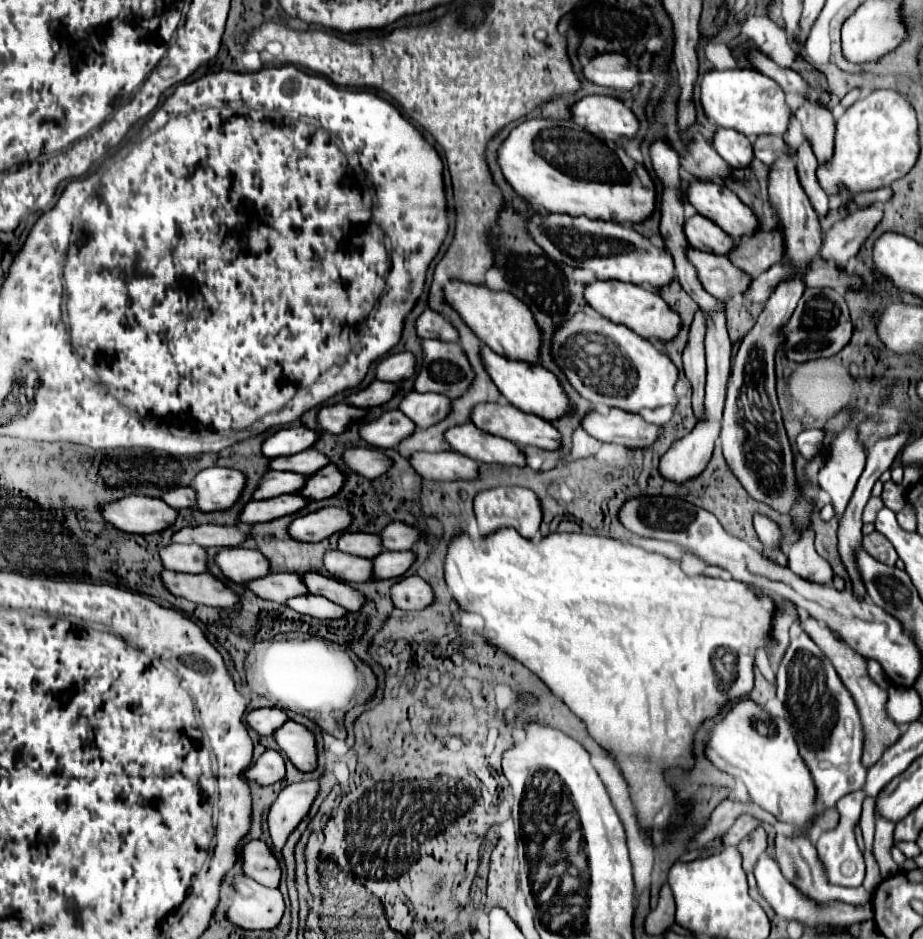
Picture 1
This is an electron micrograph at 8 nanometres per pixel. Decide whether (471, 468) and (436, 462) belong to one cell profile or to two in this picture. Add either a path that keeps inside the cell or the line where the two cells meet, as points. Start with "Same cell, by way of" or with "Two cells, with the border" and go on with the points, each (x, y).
Same cell, by way of (454, 464)

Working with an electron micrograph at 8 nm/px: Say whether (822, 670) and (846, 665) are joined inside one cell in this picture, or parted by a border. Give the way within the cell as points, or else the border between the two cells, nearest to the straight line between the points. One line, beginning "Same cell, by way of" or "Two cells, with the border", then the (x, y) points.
Two cells, with the border (797, 622), (801, 629), (823, 650), (828, 660), (831, 660), (841, 681), (846, 684), (847, 689), (850, 689), (851, 695), (854, 696), (862, 718)

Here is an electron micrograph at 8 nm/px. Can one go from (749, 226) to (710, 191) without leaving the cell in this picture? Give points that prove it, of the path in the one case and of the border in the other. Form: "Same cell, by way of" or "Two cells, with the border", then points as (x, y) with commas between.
Same cell, by way of (726, 214)

